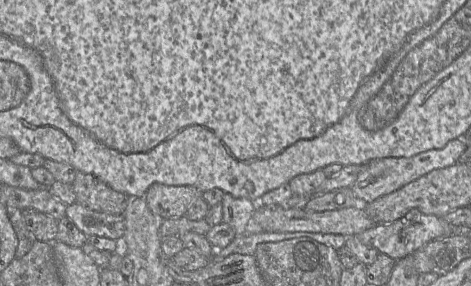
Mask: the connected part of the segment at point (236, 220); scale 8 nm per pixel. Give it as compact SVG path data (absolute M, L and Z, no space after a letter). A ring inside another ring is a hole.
M227 192L221 203L223 205L223 221L235 230L236 236L245 234L258 204L251 199L234 197Z

